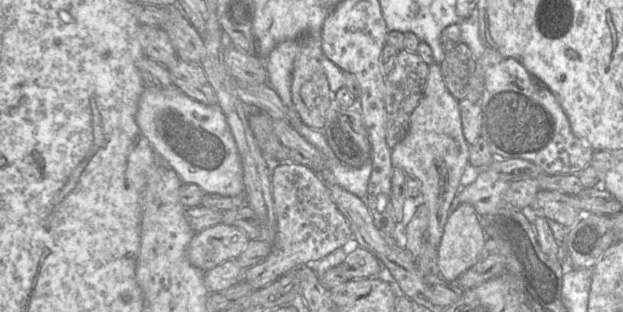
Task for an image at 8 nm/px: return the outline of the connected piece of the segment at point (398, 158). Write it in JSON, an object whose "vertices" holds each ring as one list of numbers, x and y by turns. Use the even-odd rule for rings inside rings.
{"vertices":[[434,62,428,66,423,96,410,116,406,135,391,150,391,162,394,168,399,168,420,181,422,203,429,212,427,241,438,248,451,204,461,189,461,179,469,164,471,146,463,136,459,101,447,89,440,64]]}

